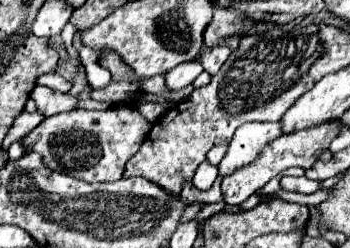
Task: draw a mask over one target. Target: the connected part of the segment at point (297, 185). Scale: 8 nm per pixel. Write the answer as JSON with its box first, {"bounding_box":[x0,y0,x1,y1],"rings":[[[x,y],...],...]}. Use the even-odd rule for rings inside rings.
{"bounding_box":[281,177,321,193],"rings":[[[281,177],[281,187],[297,193],[315,193],[321,187],[321,181],[313,181],[307,177]]]}

